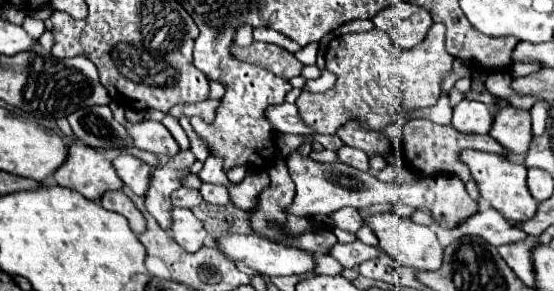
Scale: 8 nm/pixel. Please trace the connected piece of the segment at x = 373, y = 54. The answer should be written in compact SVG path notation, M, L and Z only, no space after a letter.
M432 24L426 38L410 50L398 50L392 38L378 28L336 36L326 50L326 68L338 76L336 86L322 94L304 92L298 98L300 118L318 134L334 134L350 118L360 118L368 128L382 130L388 124L400 124L404 112L434 106L442 92L442 78L454 60L444 48L444 34L444 24Z

